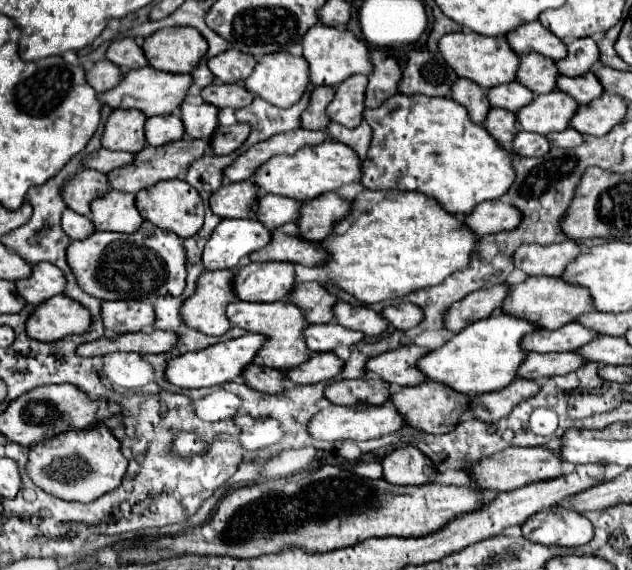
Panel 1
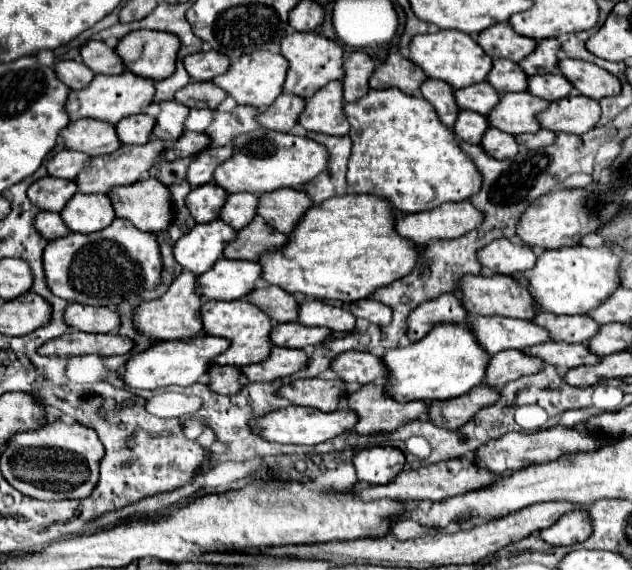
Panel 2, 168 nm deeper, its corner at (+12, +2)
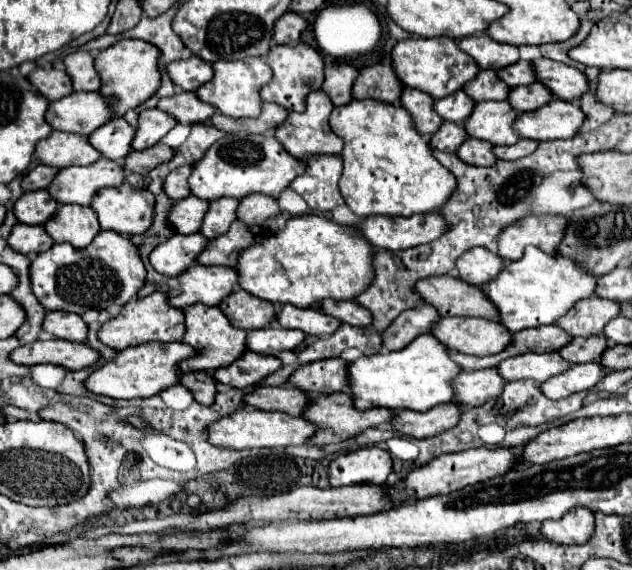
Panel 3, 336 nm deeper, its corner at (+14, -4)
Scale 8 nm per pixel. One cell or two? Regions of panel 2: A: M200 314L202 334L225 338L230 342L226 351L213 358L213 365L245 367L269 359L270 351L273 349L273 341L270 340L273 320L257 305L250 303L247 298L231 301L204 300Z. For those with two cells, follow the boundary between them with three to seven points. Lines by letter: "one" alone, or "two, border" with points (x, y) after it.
A: one

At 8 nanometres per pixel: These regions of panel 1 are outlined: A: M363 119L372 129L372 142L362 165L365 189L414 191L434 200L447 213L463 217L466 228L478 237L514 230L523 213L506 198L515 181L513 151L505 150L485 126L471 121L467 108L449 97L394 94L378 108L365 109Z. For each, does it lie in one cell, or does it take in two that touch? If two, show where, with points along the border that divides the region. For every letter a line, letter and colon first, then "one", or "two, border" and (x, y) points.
A: two, border (505, 197), (481, 201), (463, 217)

